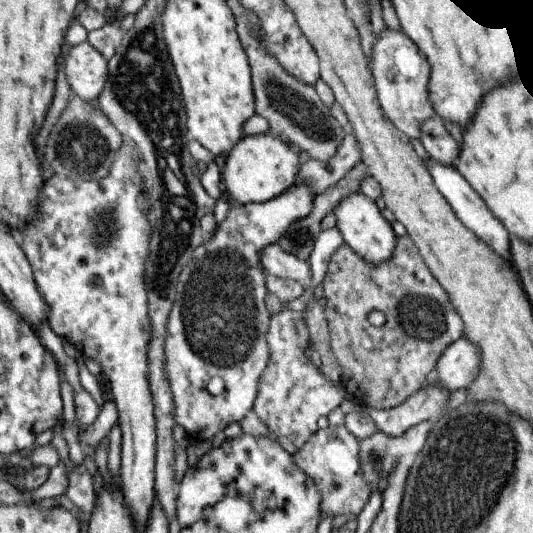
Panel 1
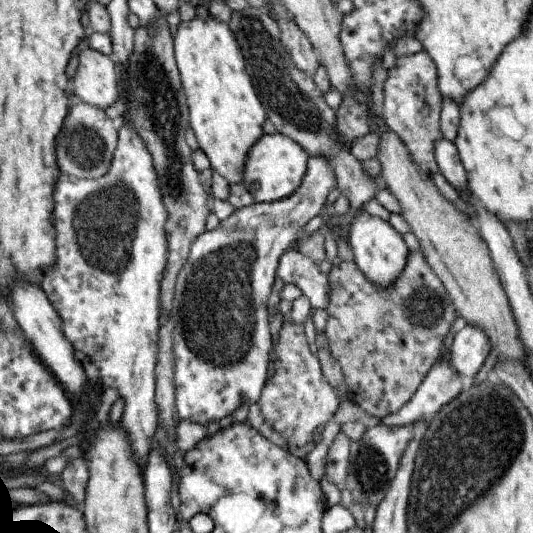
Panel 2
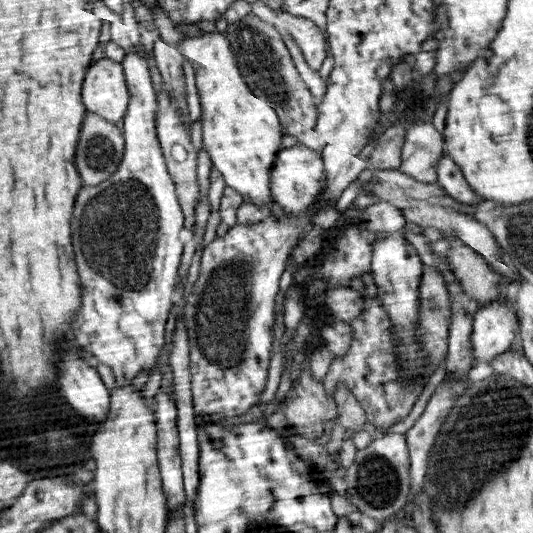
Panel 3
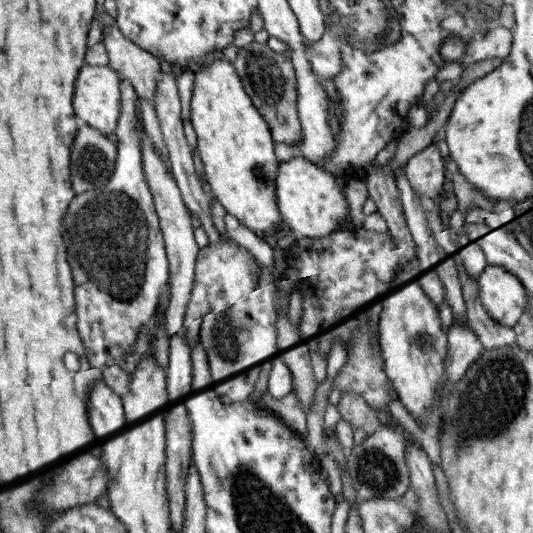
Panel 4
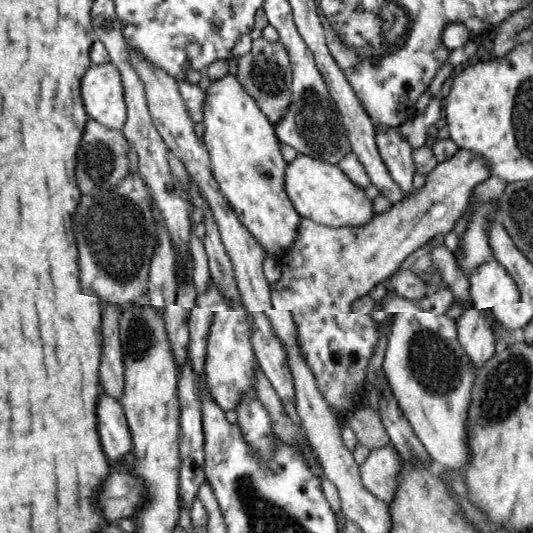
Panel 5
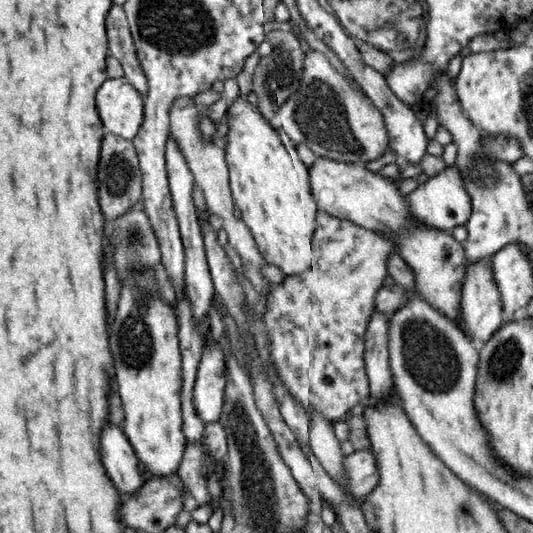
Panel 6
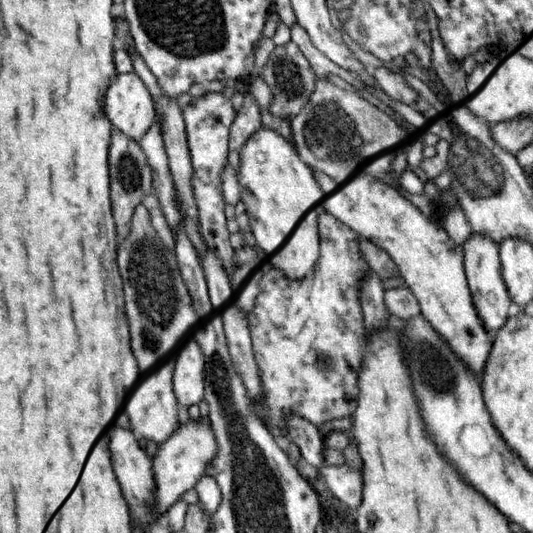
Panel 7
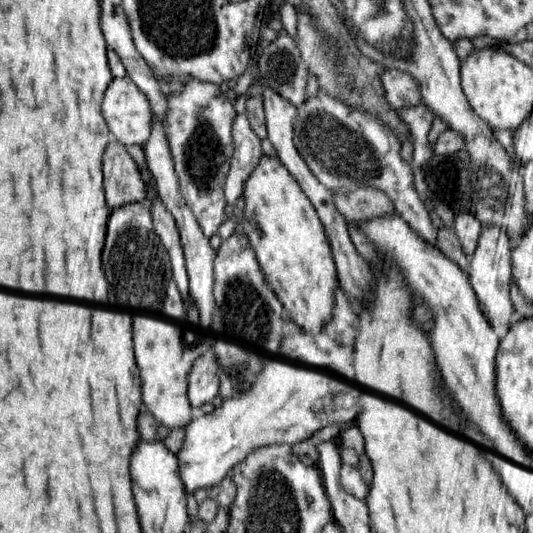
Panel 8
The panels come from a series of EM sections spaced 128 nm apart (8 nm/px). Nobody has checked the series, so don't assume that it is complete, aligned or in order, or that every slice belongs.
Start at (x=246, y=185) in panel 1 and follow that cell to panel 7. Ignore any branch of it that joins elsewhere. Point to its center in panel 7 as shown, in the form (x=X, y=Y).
(x=431, y=265)

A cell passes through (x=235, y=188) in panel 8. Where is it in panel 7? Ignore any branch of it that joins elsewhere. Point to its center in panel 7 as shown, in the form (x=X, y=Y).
(x=247, y=122)

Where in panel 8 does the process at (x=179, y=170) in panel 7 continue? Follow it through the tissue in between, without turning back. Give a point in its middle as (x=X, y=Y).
(x=118, y=35)

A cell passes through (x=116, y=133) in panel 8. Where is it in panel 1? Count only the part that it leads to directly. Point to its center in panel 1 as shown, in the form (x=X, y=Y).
(x=87, y=71)

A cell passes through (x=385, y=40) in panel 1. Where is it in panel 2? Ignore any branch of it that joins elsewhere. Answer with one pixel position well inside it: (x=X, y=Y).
(x=412, y=107)

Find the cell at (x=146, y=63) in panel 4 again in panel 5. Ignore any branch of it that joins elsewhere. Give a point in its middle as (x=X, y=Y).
(x=165, y=101)

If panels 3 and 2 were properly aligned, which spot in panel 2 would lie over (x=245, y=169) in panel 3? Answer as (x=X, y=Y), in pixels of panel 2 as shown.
(x=236, y=164)

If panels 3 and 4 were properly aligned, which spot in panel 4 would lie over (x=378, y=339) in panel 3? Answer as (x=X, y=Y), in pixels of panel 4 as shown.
(x=373, y=320)

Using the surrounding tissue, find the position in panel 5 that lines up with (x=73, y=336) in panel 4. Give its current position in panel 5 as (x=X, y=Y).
(x=86, y=324)

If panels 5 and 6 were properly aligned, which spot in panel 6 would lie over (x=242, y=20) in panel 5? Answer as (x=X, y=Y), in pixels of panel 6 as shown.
(x=252, y=30)

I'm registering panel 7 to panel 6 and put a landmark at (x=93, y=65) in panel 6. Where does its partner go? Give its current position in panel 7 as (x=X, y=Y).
(x=95, y=59)

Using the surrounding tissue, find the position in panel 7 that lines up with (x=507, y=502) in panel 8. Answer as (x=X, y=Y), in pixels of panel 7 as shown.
(x=502, y=510)

